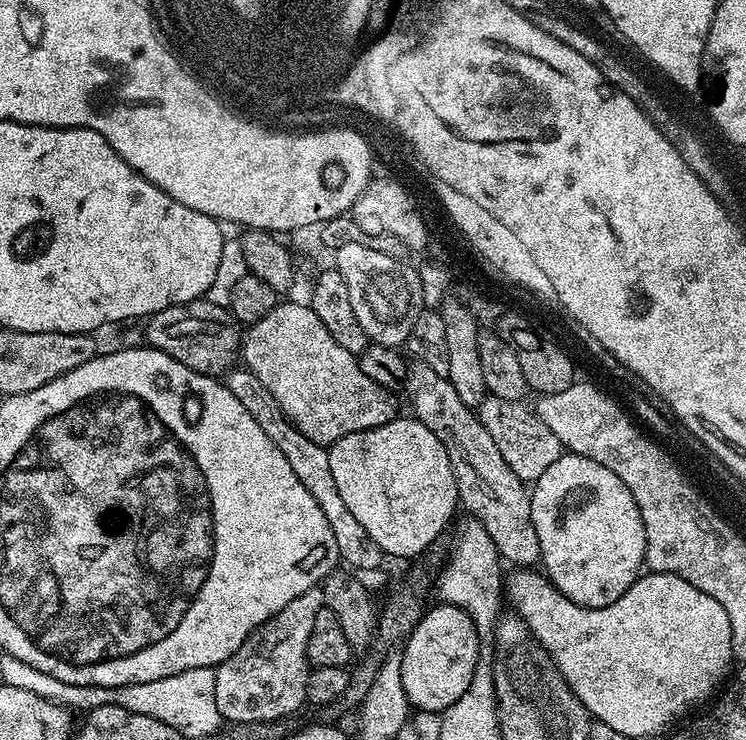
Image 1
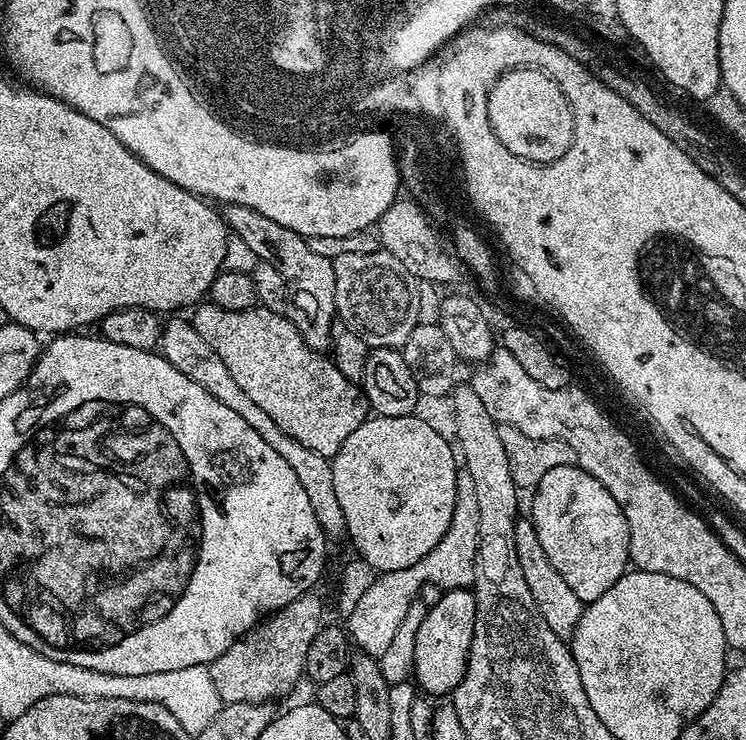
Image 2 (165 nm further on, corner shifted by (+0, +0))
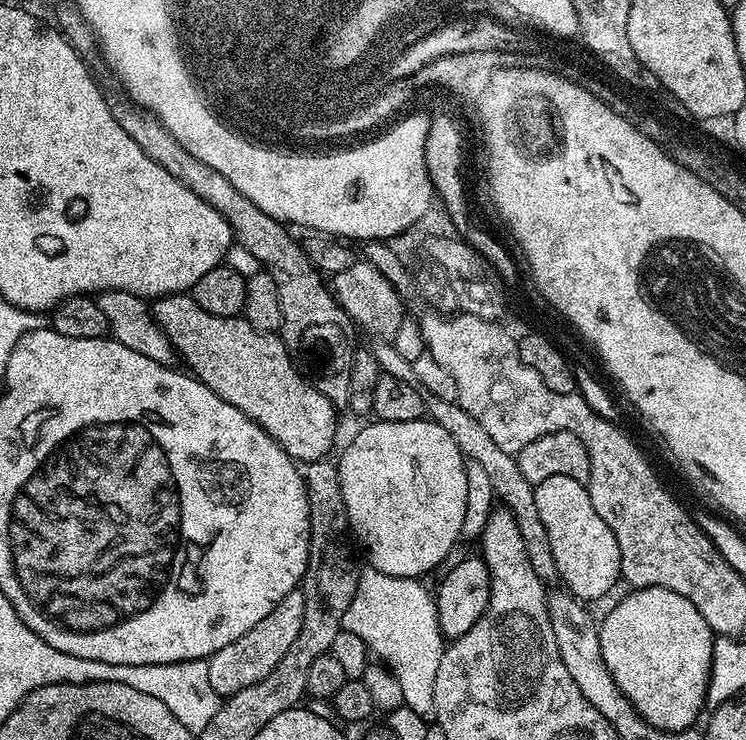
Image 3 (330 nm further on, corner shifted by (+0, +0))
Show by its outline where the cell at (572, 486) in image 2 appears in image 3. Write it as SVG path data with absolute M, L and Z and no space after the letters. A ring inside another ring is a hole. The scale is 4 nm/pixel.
M555 476L535 485L535 494L538 515L550 538L559 582L564 583L561 585L578 600L602 599L615 586L616 580L618 584L621 579L620 551L614 530L598 518L587 487L574 478Z

